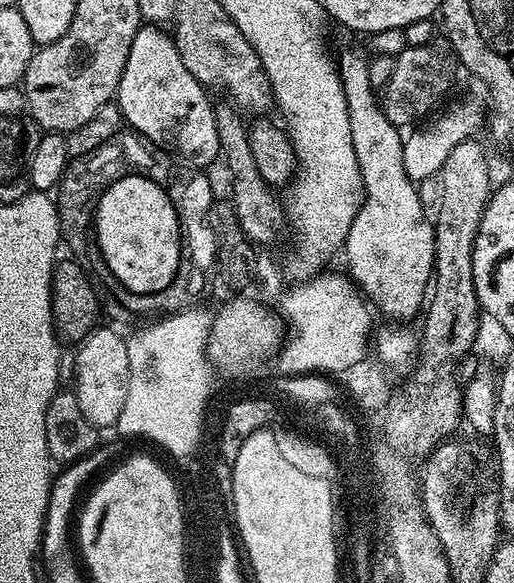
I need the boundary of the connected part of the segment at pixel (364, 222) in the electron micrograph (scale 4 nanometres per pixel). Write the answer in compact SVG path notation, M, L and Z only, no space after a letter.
M346 50L336 58L336 65L348 104L348 128L352 128L352 148L356 148L364 191L362 207L352 220L352 228L348 228L344 247L345 269L378 314L387 314L386 318L390 320L410 320L408 318L418 309L418 313L423 309L428 298L428 287L434 273L434 224L431 215L426 215L422 207L419 187L410 179L408 172L404 172L404 134L382 111L379 95L369 80L367 55L362 55L358 50Z

